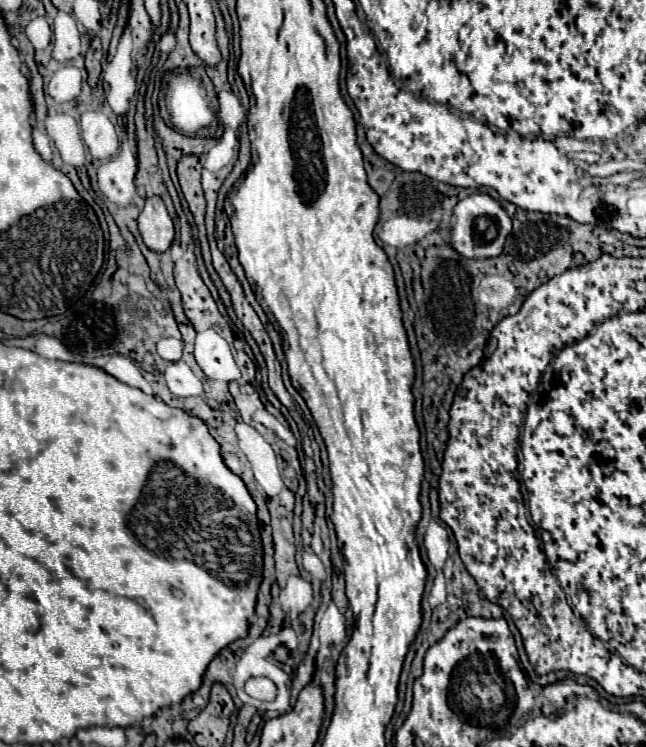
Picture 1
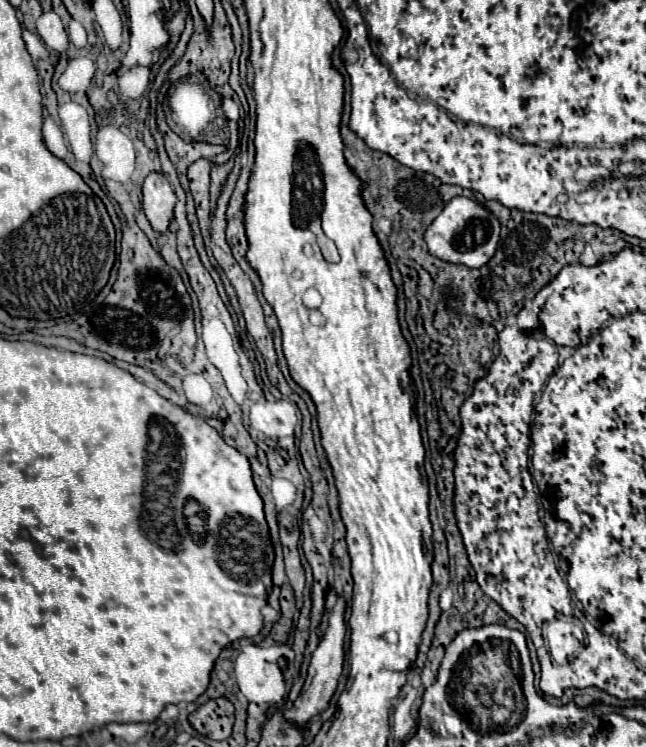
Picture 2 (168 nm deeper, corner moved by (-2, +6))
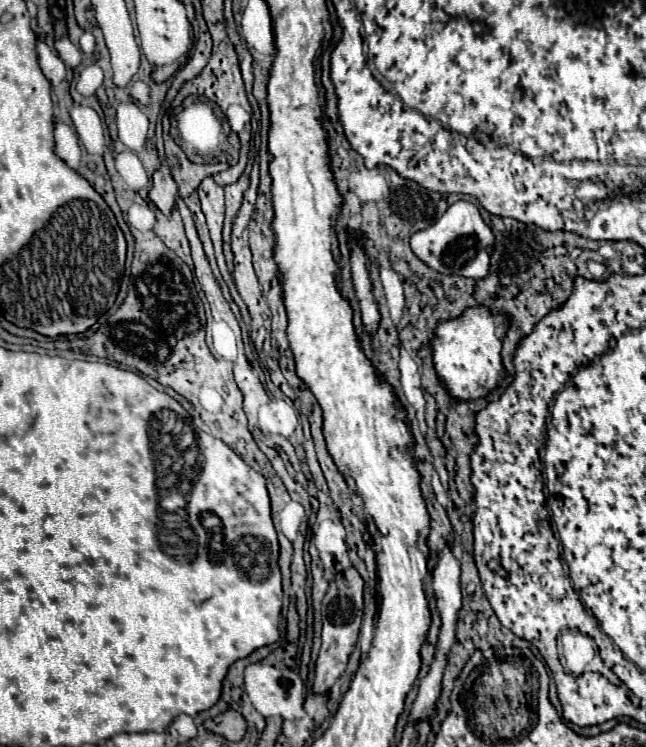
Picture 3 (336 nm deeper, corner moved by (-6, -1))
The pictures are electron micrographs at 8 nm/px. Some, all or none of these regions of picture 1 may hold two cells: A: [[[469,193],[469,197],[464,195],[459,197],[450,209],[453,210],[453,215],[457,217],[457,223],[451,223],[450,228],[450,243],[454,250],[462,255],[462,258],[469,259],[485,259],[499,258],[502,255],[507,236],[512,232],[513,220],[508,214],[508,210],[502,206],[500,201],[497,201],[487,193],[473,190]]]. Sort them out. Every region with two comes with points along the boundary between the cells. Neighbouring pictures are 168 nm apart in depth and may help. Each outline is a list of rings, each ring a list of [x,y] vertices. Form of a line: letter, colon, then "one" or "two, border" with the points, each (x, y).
A: one

